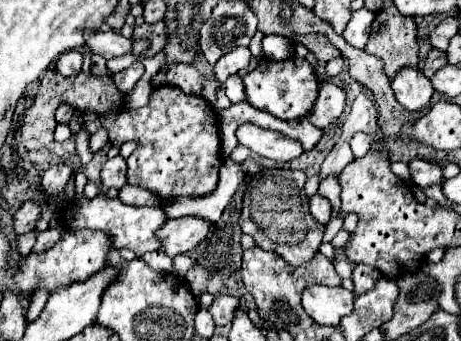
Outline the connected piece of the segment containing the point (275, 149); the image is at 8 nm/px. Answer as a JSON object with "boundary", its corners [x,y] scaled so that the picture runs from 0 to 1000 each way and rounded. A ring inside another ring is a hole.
{"boundary":[[[527,361],[514,372],[514,408],[523,425],[540,431],[549,449],[592,466],[592,472],[631,472],[657,449],[649,413],[618,402],[605,384],[579,384],[549,361]]]}

